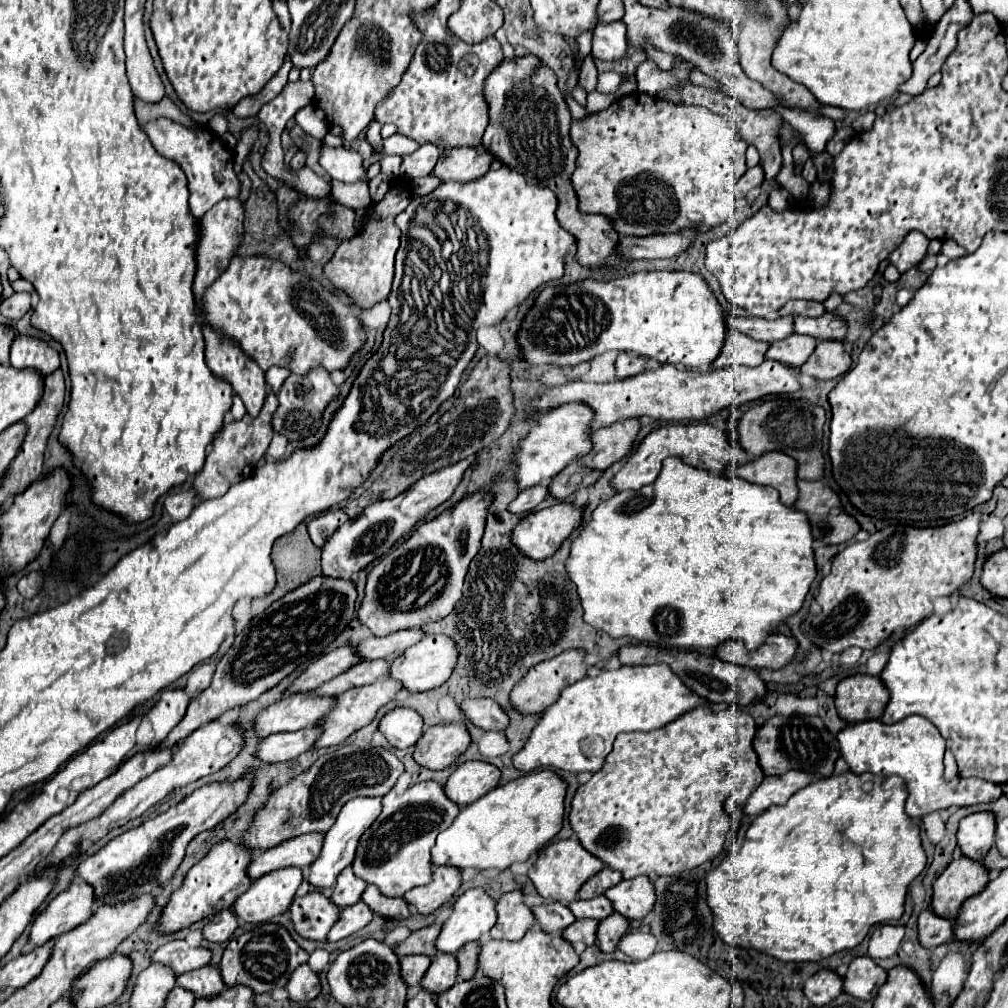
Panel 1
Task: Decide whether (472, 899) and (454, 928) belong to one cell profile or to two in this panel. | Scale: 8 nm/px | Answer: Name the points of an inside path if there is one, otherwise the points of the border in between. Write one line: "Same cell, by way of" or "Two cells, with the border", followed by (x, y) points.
Same cell, by way of (466, 918)

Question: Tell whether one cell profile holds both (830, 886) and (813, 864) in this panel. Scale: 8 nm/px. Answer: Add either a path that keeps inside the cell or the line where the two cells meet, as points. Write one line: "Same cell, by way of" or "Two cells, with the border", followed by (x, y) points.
Same cell, by way of (813, 873)

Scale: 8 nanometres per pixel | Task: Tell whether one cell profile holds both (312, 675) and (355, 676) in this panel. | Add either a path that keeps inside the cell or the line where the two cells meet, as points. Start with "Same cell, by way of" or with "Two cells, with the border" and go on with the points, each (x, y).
Two cells, with the border (311, 692), (360, 661)

